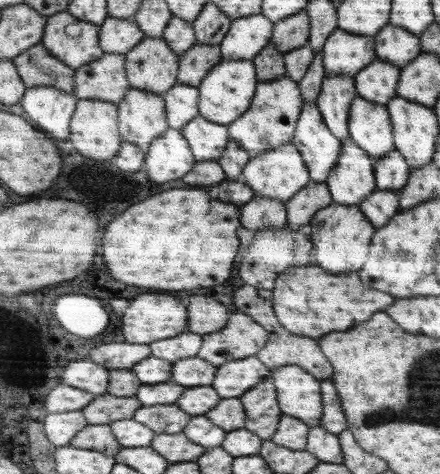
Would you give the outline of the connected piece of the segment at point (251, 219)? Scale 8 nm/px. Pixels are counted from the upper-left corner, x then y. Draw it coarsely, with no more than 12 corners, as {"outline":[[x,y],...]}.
{"outline":[[254,196],[242,205],[242,227],[262,231],[286,224],[282,200]]}

